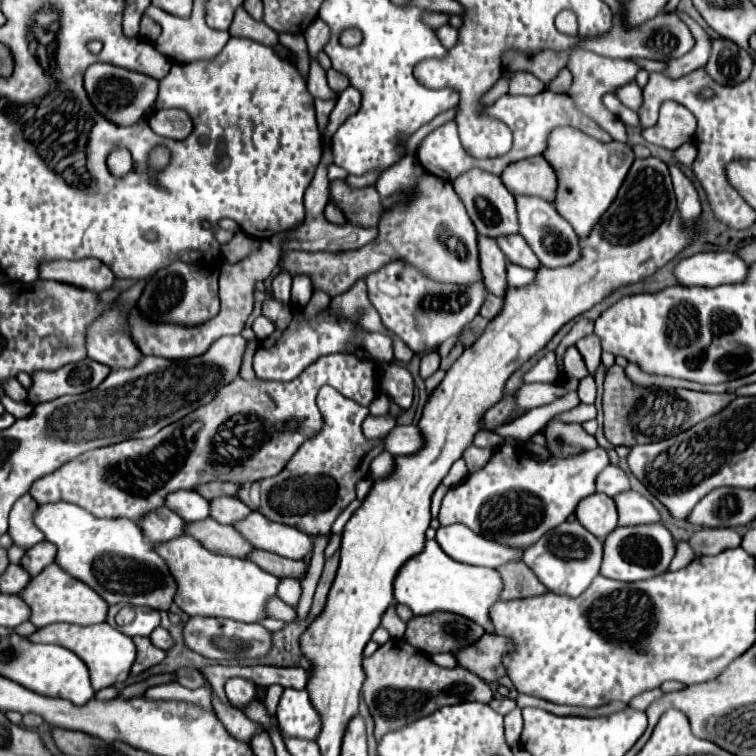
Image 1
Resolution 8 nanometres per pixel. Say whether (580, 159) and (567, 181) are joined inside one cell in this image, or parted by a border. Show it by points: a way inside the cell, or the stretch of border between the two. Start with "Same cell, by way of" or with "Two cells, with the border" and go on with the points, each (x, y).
Same cell, by way of (571, 181)

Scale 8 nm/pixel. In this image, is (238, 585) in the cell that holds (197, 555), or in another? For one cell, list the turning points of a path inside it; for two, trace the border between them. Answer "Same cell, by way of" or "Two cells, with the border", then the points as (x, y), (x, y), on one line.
Same cell, by way of (213, 570)

